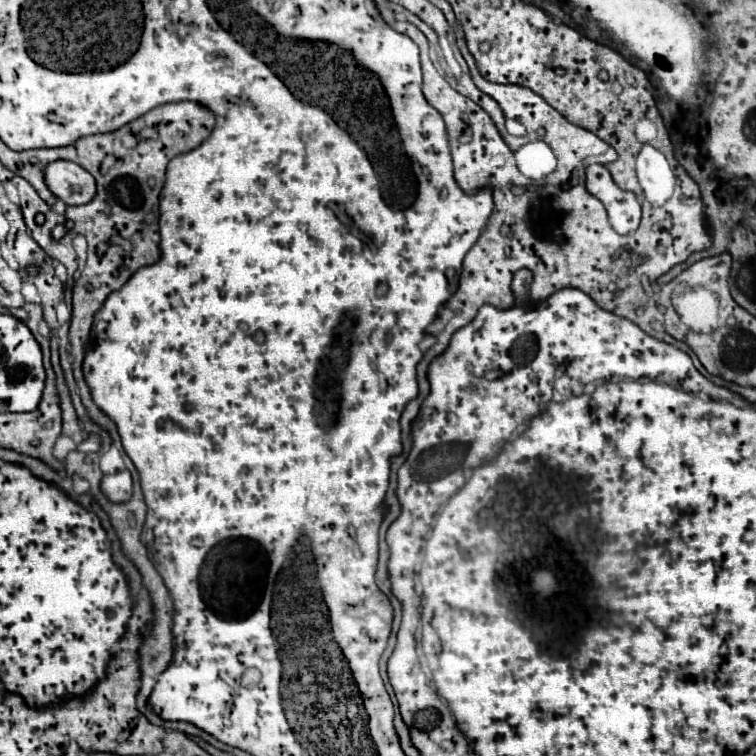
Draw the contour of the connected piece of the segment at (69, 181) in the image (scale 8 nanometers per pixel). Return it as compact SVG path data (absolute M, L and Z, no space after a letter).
M52 161L46 165L44 181L66 205L84 205L96 195L94 177L72 161Z

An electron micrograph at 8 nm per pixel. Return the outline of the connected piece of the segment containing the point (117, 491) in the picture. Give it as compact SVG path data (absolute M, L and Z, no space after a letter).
M126 469L112 475L104 475L100 487L102 487L102 493L114 503L122 503L132 497L132 477Z

